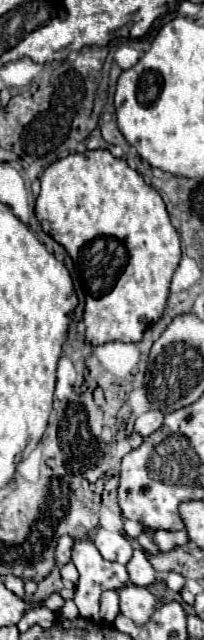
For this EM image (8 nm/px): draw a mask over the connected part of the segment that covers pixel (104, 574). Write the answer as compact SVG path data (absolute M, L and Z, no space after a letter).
M80 539L74 545L72 563L80 573L76 585L74 603L80 609L80 617L98 623L100 621L100 595L106 589L122 589L128 583L126 567L114 561L106 561L90 539Z

